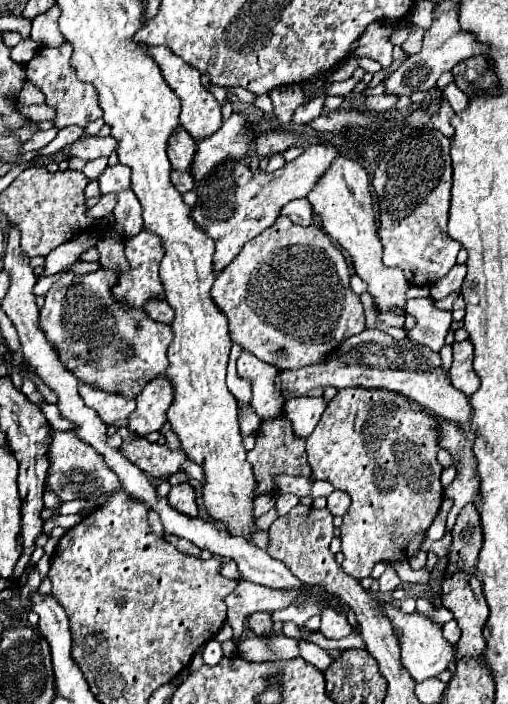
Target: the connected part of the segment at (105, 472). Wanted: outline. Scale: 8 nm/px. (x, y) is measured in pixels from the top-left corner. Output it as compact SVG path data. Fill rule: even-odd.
M50 426L50 444L48 444L48 478L46 488L54 492L62 502L78 498L96 498L100 494L112 494L120 490L116 474L108 470L102 462L102 456L96 454L88 444L76 438L74 432L60 432Z

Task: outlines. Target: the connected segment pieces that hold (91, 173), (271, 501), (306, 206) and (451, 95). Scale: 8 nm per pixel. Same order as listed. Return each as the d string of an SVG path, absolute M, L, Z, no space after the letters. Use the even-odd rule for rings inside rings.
M100 158L100 160L86 162L86 166L82 168L82 174L84 174L88 180L94 180L94 178L98 178L98 176L104 172L106 164L108 164L108 160L106 160L106 158Z
M273 494L259 495L254 500L254 516L256 518L268 512L275 504L276 496Z
M306 198L292 200L280 210L280 216L288 216L294 224L310 226L312 224L312 206L310 206L310 202Z
M450 84L442 94L450 102L454 112L464 112L468 108L468 96L456 84Z

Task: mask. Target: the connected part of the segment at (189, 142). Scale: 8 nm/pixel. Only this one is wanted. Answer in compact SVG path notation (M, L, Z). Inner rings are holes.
M180 128L180 132L172 136L172 144L168 144L168 158L172 162L172 168L178 172L190 172L194 154L196 154L194 138L184 128Z

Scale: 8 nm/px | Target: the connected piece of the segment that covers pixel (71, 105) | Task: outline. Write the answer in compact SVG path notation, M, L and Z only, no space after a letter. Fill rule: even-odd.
M66 42L60 48L40 48L36 56L26 64L28 82L32 82L36 88L44 92L46 104L56 108L56 120L54 120L56 128L66 128L70 124L84 128L88 122L102 118L98 100L96 100L96 90L90 84L84 84L78 80L76 70L70 64L70 56L72 56L72 46Z

